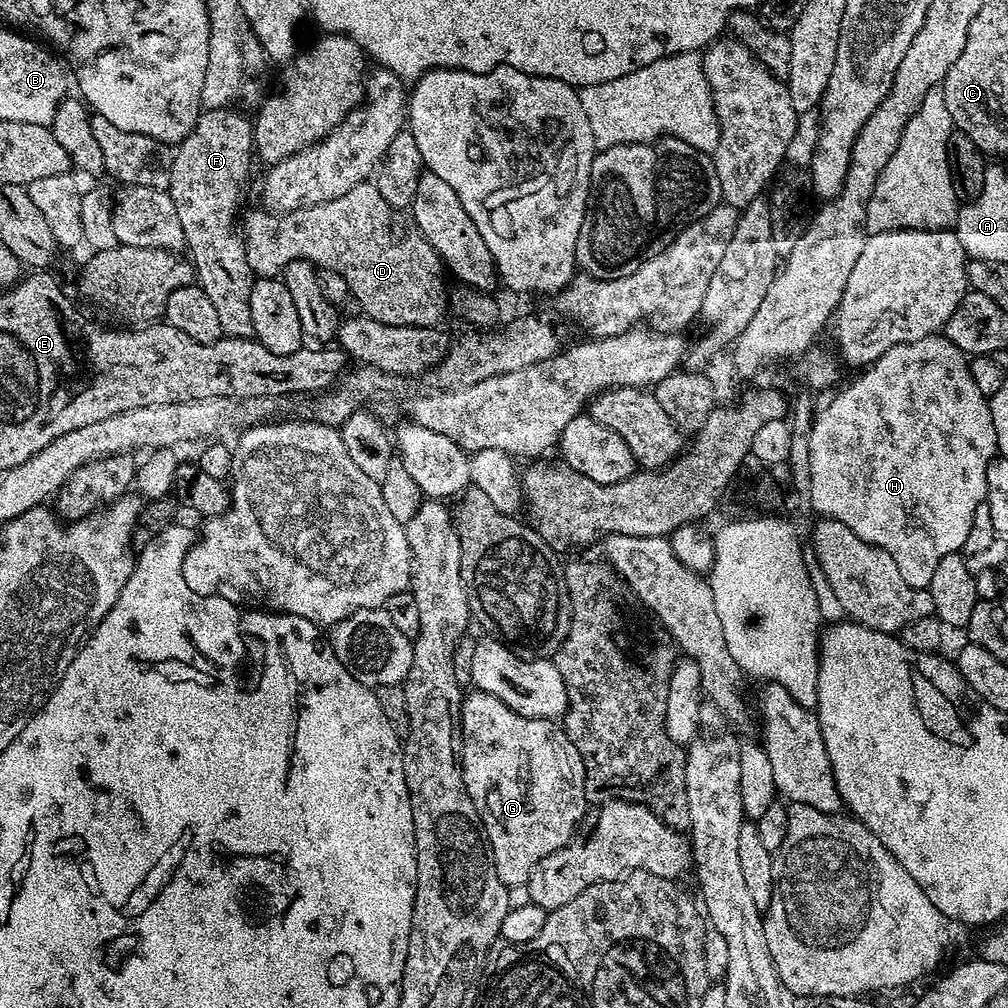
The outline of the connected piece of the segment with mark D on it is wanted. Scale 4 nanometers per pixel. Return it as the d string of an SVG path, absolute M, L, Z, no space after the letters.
M375 183L359 184L354 186L354 190L346 190L342 198L293 212L277 215L267 210L259 211L245 211L242 216L246 258L253 277L276 278L291 260L309 260L317 269L325 268L334 270L334 274L342 274L342 278L346 278L349 297L360 303L359 311L371 320L390 326L435 328L441 323L439 320L443 318L444 311L447 308L449 311L450 292L448 296L448 288L444 285L446 267L439 254L403 211L392 208L382 198Z

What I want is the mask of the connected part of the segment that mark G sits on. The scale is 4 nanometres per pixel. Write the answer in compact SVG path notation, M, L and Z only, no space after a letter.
M472 690L460 702L458 759L464 785L480 815L498 878L509 886L527 885L534 866L538 866L546 854L554 854L554 850L570 843L585 823L584 811L590 797L584 788L582 754L578 754L574 742L570 742L556 720L523 716L510 710L506 702L494 698L494 694Z

